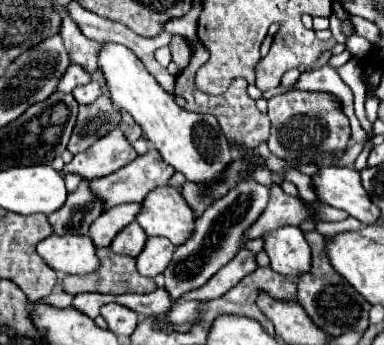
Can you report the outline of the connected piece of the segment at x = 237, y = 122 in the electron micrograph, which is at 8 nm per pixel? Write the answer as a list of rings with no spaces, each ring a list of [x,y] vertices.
[[[200,45],[198,49],[194,49],[190,65],[186,69],[182,69],[180,75],[176,77],[176,95],[180,95],[180,97],[186,99],[186,109],[188,111],[214,115],[218,119],[218,123],[220,123],[226,139],[230,141],[232,149],[256,149],[260,143],[268,141],[268,115],[264,115],[264,113],[260,113],[256,109],[256,101],[248,95],[248,83],[243,78],[233,80],[226,93],[218,95],[218,97],[212,97],[212,95],[206,95],[202,91],[198,91],[194,87],[194,75],[198,71],[198,67],[201,67],[208,61],[208,57],[210,57],[210,53],[206,51],[204,45]]]

